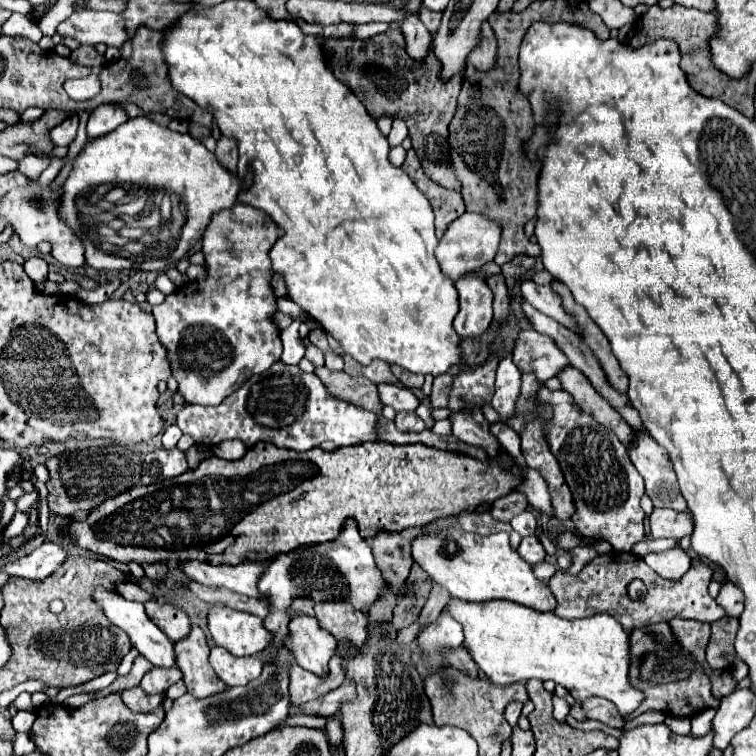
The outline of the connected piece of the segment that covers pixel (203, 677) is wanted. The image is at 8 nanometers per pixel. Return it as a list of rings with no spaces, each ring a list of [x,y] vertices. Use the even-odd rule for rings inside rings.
[[[192,627],[190,635],[176,643],[176,661],[180,671],[184,673],[184,683],[188,693],[196,699],[212,697],[226,689],[220,677],[214,673],[212,665],[208,663],[210,647],[206,643],[206,635],[200,627]]]

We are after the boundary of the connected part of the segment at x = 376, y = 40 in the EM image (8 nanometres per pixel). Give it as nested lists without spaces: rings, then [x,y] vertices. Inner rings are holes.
[[[396,27],[366,41],[354,37],[322,37],[320,47],[326,57],[326,65],[330,67],[334,77],[352,89],[352,93],[364,103],[372,119],[398,117],[406,121],[408,137],[412,139],[412,147],[418,153],[424,173],[434,183],[446,189],[460,191],[460,181],[456,179],[452,169],[448,125],[456,113],[456,99],[462,87],[462,75],[456,75],[456,79],[442,83],[438,77],[440,61],[434,59],[432,51],[428,59],[424,59],[424,63],[412,63],[412,59],[408,59],[408,53],[404,51],[404,35]]]

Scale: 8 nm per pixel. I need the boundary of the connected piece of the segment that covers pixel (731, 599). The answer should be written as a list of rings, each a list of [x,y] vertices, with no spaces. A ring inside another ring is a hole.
[[[726,581],[722,585],[718,597],[716,597],[716,603],[720,607],[724,607],[728,617],[740,617],[740,613],[744,609],[744,595],[742,595],[742,591],[734,583]]]

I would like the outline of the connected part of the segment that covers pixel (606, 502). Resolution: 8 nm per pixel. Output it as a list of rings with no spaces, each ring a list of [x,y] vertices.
[[[542,387],[538,399],[540,403],[548,403],[554,411],[552,421],[546,423],[548,443],[572,491],[576,507],[576,515],[572,515],[574,527],[584,537],[600,537],[608,541],[616,551],[630,551],[634,543],[644,539],[644,511],[640,507],[644,483],[626,455],[626,447],[602,423],[580,411],[572,395],[566,391],[550,391]]]

